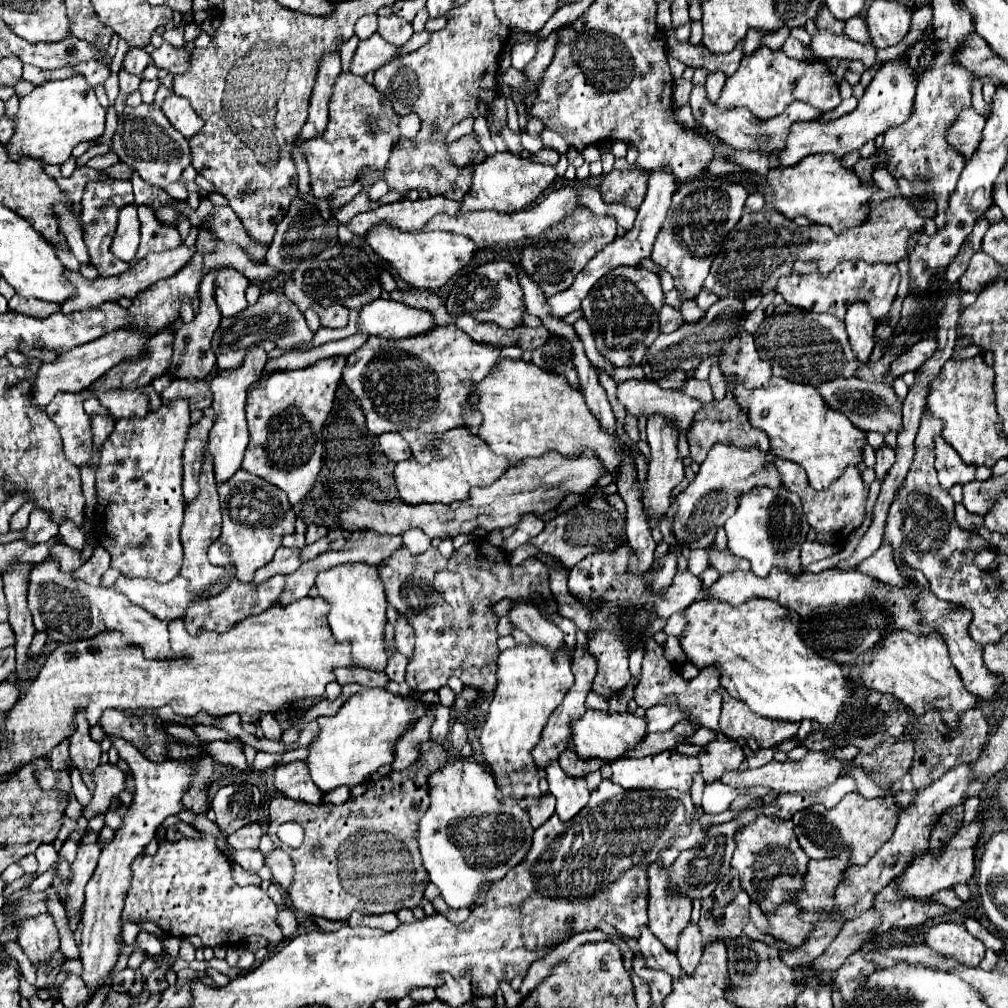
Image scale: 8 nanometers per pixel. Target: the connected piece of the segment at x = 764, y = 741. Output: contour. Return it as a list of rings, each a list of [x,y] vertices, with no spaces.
[[[719,687],[717,693],[723,697],[719,725],[729,739],[753,737],[761,747],[773,747],[797,735],[799,723],[769,721],[765,717],[757,717],[743,701],[733,699],[729,693],[725,693],[723,687]]]

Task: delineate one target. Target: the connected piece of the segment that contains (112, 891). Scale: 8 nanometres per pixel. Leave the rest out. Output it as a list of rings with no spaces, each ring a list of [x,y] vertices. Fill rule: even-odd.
[[[109,737],[111,745],[119,751],[119,757],[127,761],[131,773],[135,775],[135,797],[129,805],[121,829],[115,831],[115,837],[109,845],[101,849],[101,857],[93,877],[85,887],[85,903],[83,903],[83,935],[81,935],[81,963],[83,963],[83,981],[93,995],[101,981],[109,975],[113,965],[117,963],[119,949],[117,937],[121,937],[121,911],[125,905],[125,895],[131,885],[131,863],[133,859],[147,847],[147,843],[155,837],[157,827],[165,817],[173,813],[181,813],[187,807],[183,805],[183,795],[189,791],[193,777],[197,775],[197,759],[185,761],[149,761],[135,745],[121,737]]]

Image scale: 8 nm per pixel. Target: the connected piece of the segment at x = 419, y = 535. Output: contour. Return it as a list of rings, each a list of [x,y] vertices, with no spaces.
[[[410,529],[403,533],[403,543],[413,551],[413,553],[423,553],[423,549],[429,549],[431,539],[420,529]]]

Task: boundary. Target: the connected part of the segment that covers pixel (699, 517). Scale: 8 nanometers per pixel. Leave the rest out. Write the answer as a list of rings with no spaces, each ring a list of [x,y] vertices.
[[[715,445],[707,459],[701,463],[701,471],[695,475],[695,479],[673,499],[673,505],[677,507],[673,517],[673,533],[677,541],[681,545],[687,541],[689,549],[707,549],[713,543],[713,529],[717,533],[729,513],[733,513],[737,493],[757,485],[781,487],[777,471],[769,469],[769,461],[773,461],[771,453],[765,455],[757,449],[733,449],[727,445]]]

